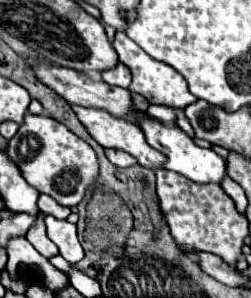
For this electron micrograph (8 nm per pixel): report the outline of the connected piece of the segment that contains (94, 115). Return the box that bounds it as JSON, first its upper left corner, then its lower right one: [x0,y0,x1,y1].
[72,106,166,170]

